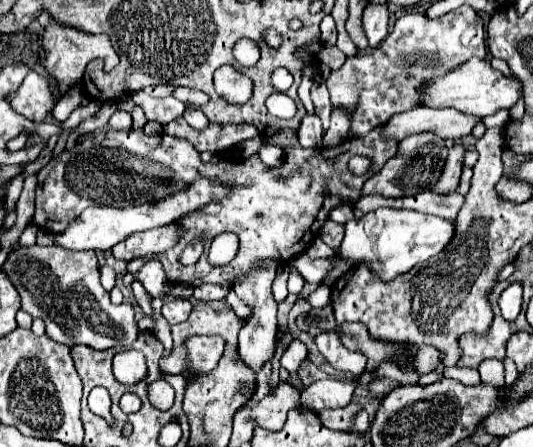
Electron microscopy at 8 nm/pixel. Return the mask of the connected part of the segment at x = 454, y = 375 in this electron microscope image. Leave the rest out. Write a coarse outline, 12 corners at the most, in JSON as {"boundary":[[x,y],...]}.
{"boundary":[[445,367],[443,377],[463,385],[479,385],[479,371]]}

